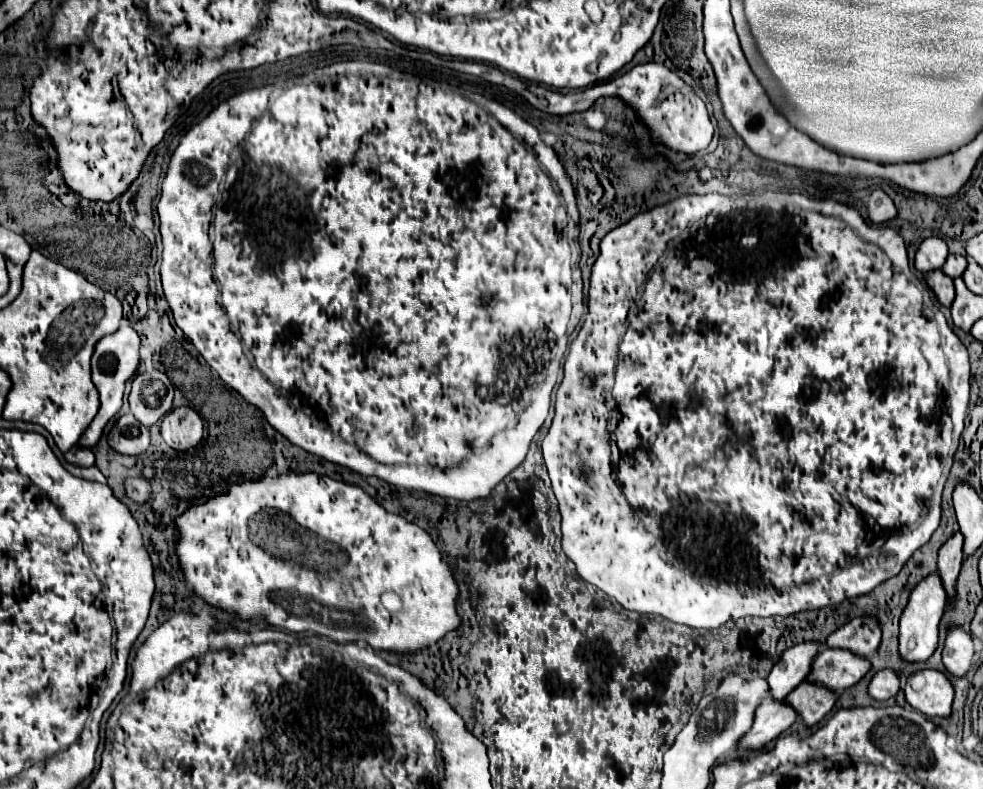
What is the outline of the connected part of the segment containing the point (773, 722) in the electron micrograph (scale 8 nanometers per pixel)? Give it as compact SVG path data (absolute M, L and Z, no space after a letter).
M763 699L755 711L755 719L751 729L739 739L739 749L759 751L773 739L777 739L783 731L787 731L797 719L795 711L785 703L773 703L771 699Z

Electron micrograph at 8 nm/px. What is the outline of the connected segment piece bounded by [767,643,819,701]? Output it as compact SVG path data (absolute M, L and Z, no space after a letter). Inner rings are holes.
M801 643L781 655L779 663L775 663L767 677L769 695L775 701L785 699L793 687L805 681L805 671L809 671L809 661L813 661L813 655L817 655L817 651L817 643Z

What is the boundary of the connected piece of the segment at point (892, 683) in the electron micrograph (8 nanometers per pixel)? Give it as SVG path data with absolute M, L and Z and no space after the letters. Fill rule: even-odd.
M883 669L879 673L875 673L875 677L869 683L869 697L875 701L887 701L889 697L897 695L899 691L899 677L895 671L891 669Z

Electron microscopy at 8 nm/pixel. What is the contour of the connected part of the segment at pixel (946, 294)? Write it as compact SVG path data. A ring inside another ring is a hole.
M941 269L929 271L925 273L925 281L927 285L933 289L937 301L945 307L951 307L953 297L955 297L955 289L953 289L953 279L949 279Z

